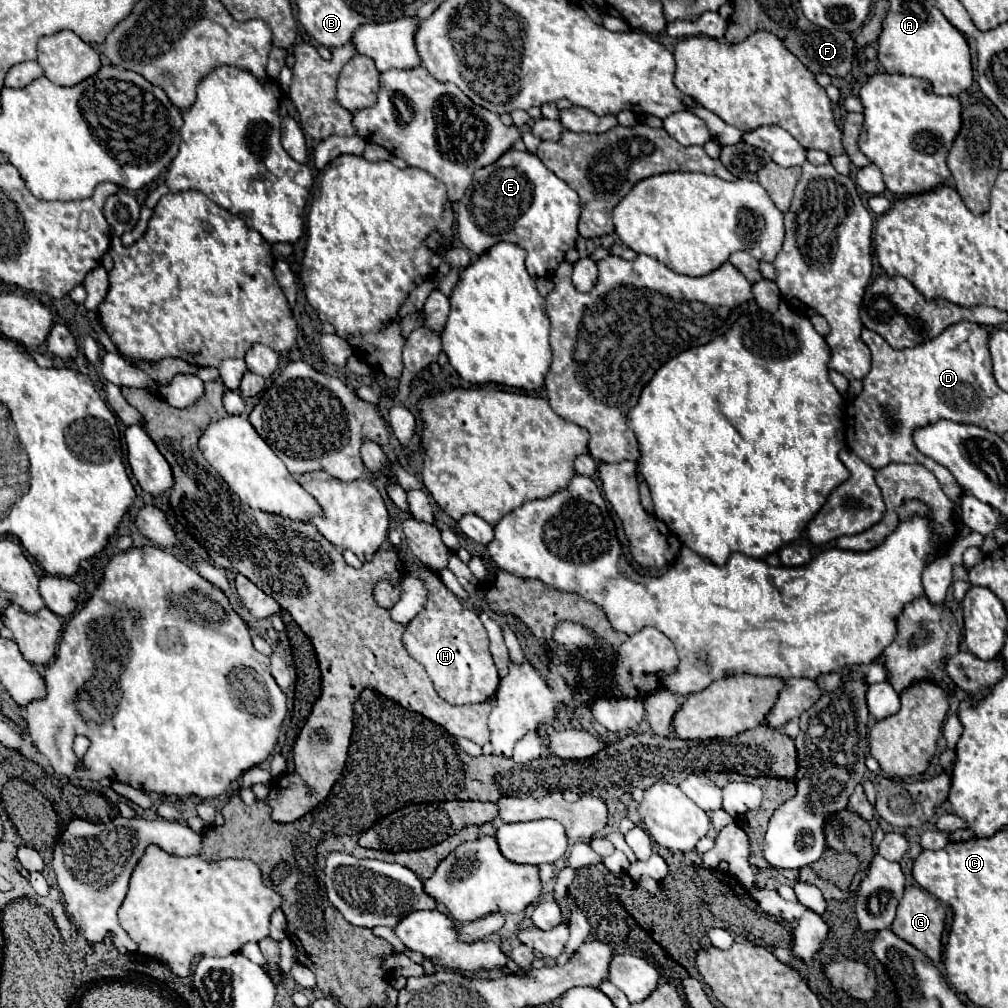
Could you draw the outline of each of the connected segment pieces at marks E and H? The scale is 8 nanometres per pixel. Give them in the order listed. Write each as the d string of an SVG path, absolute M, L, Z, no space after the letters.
M511 148L497 162L485 168L479 168L473 174L473 182L465 190L465 196L455 204L455 218L457 218L459 240L471 252L483 254L489 246L497 242L503 242L503 240L515 242L527 250L529 274L533 278L543 278L543 276L549 278L553 276L557 266L565 260L567 250L573 248L577 242L579 196L561 178L557 178L549 168L545 168L537 156L533 156L531 152L519 152Z
M409 562L405 564L405 572L421 578L429 592L425 608L409 622L403 634L403 644L407 652L425 666L437 694L449 704L477 704L483 702L487 696L493 696L499 686L499 674L487 648L487 630L479 616L461 606L457 596L445 588L435 572L413 568Z

